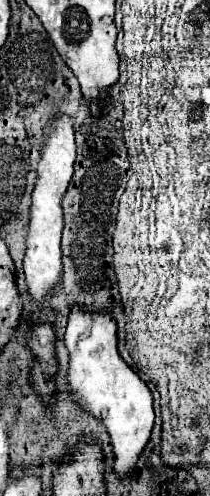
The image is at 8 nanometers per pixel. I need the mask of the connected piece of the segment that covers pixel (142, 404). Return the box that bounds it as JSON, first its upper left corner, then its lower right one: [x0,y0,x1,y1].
[65,307,155,479]

